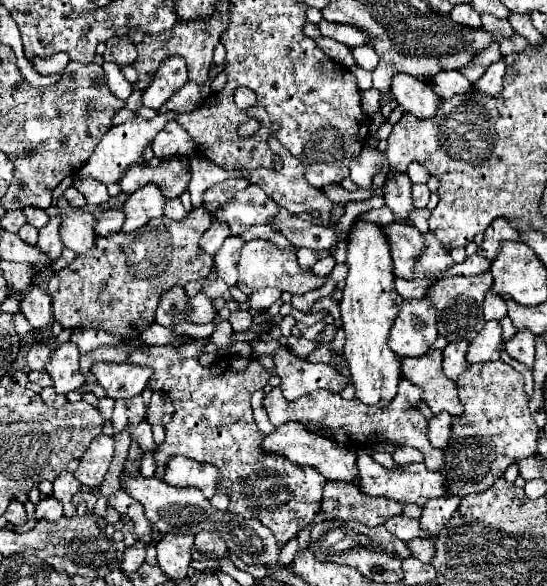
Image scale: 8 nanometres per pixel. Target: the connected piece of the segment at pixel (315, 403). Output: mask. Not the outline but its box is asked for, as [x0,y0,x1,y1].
[263,377,445,471]

